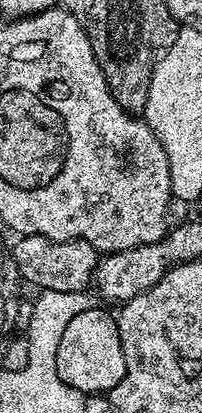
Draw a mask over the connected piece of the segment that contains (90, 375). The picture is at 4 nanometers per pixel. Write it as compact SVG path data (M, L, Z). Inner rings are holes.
M98 306L85 309L69 322L69 326L65 326L65 334L61 334L61 342L57 346L55 357L57 374L76 392L80 394L110 393L125 372L118 319Z

